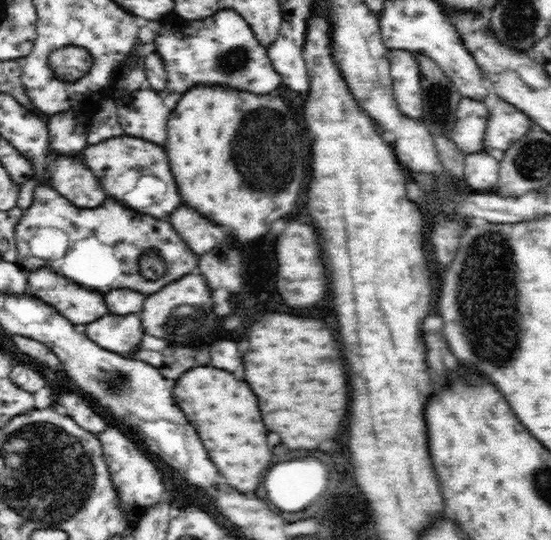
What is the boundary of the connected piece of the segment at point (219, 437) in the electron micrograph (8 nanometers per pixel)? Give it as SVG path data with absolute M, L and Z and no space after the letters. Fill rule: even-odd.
M195 367L185 371L177 381L175 381L175 401L179 401L179 409L183 409L187 421L195 427L195 431L199 433L209 459L215 463L219 475L225 477L227 485L231 485L233 489L239 489L241 493L245 491L253 491L259 485L259 479L263 475L263 471L269 467L271 463L271 451L265 443L265 427L261 423L259 417L259 407L257 407L257 399L253 395L253 391L249 389L247 383L237 381L231 373L223 371L223 369L213 369L213 367Z

